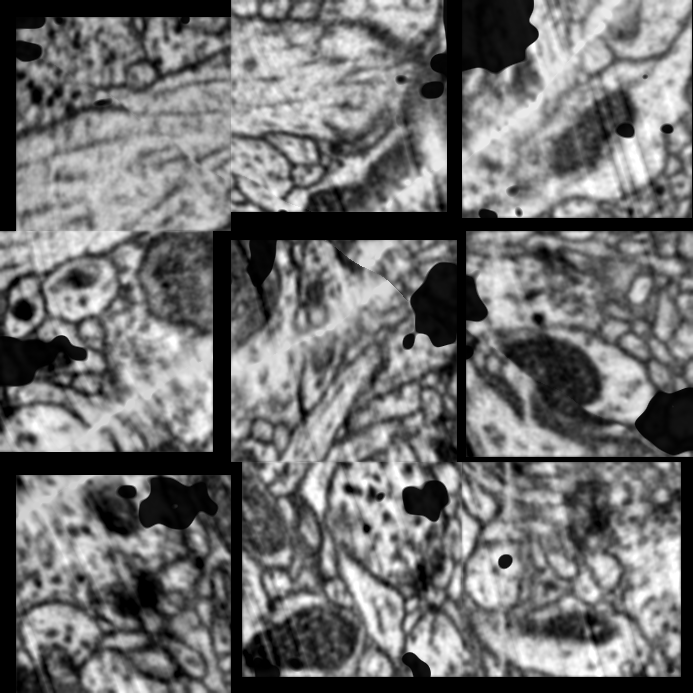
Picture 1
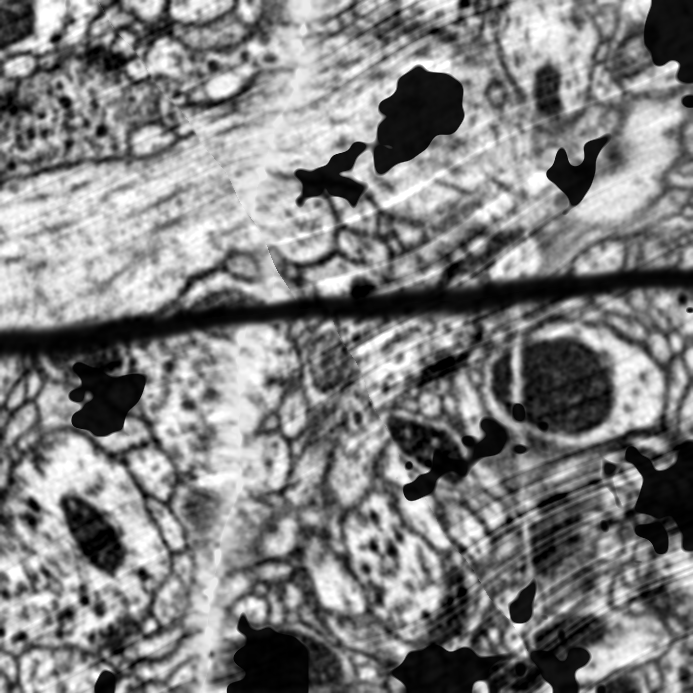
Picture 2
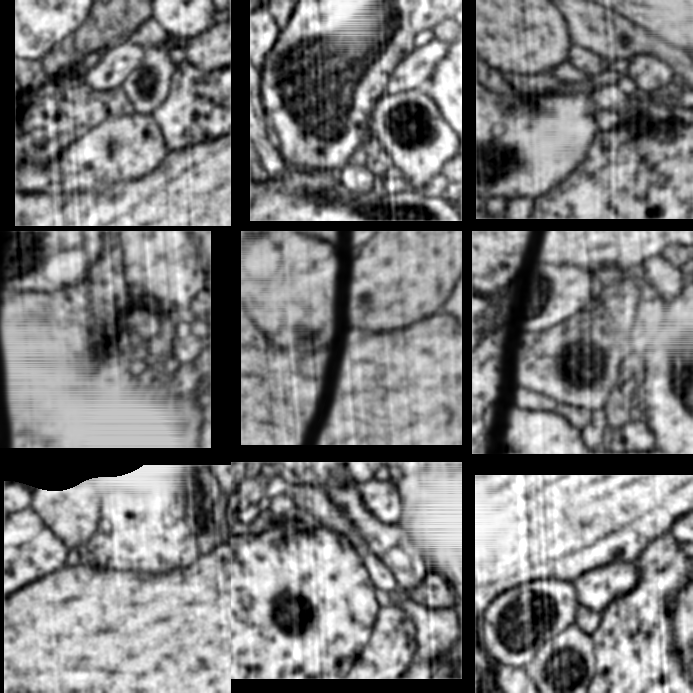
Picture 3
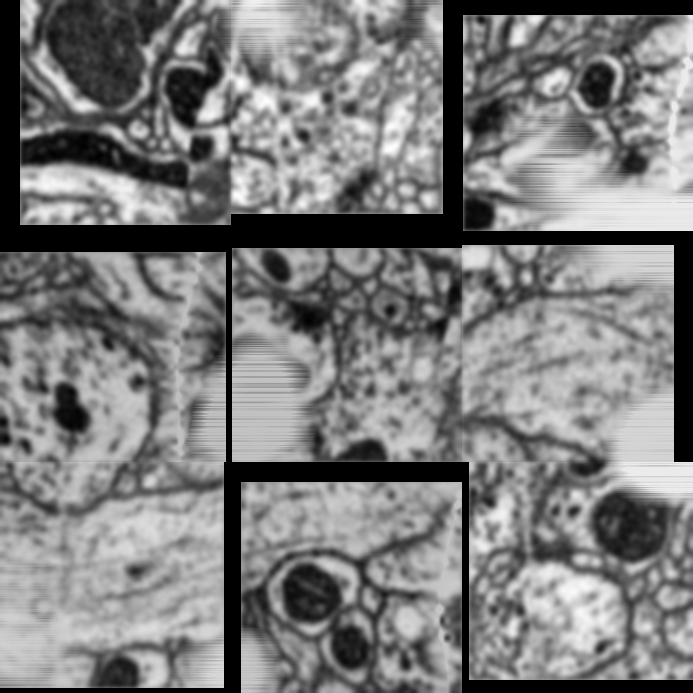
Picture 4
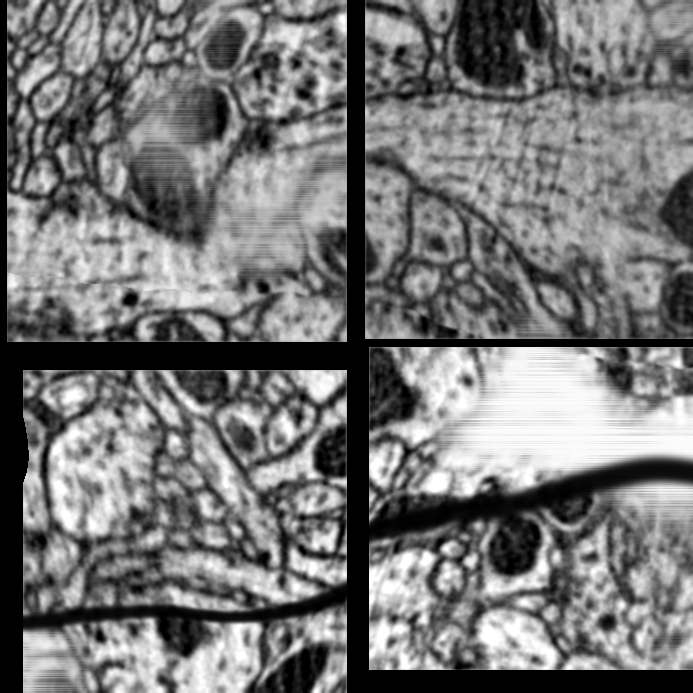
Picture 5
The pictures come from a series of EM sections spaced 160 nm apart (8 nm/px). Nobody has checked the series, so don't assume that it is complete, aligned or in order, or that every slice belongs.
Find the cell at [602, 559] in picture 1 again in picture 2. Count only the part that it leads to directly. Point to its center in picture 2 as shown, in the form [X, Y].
[609, 549]

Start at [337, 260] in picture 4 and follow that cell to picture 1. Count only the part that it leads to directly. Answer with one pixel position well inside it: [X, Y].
[299, 151]

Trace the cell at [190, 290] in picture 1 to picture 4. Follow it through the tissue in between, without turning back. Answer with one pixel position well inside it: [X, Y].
[400, 627]

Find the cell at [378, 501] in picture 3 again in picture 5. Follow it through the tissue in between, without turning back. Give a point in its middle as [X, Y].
[317, 535]

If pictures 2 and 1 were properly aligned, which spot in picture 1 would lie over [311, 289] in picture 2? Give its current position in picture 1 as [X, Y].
[310, 260]

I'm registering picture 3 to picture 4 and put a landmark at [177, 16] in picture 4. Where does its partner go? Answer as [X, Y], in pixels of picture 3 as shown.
[391, 56]

